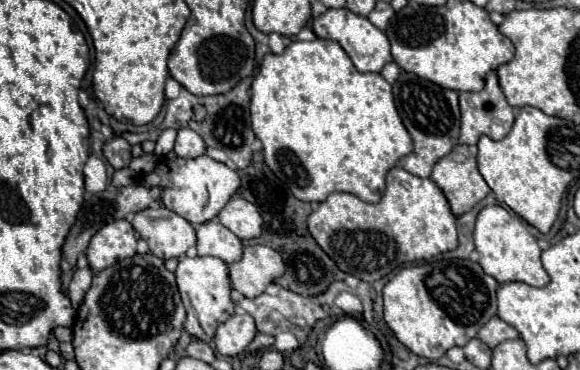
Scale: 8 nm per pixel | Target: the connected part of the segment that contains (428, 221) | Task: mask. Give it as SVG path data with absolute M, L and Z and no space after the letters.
M395 166L389 170L387 190L377 204L367 204L353 194L333 192L325 202L319 204L319 208L315 212L311 212L307 224L309 224L311 236L327 252L327 256L331 256L331 260L335 260L335 264L343 272L353 274L365 282L381 280L383 276L387 276L401 264L429 260L441 252L449 252L459 246L457 218L451 212L451 206L449 206L447 198L443 196L441 188L429 178L419 178L419 176L409 174L401 166Z

